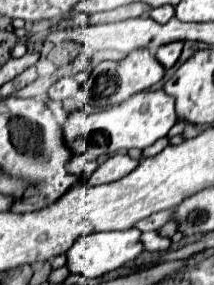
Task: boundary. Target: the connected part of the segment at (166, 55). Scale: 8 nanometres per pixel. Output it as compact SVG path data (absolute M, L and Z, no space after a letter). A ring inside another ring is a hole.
M169 42L167 46L161 46L161 48L155 52L155 56L157 56L157 60L159 60L165 68L171 68L171 66L177 62L181 50L183 50L183 42Z

